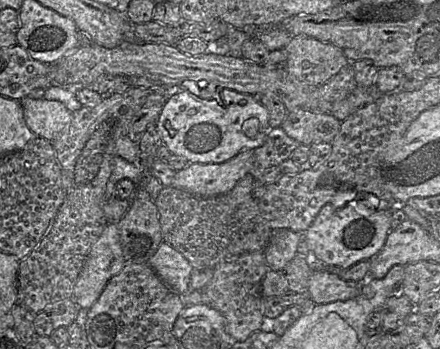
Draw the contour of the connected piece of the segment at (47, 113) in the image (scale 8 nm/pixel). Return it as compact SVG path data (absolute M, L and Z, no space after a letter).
M25 97L20 101L28 128L40 138L51 141L70 123L72 113L57 100Z

